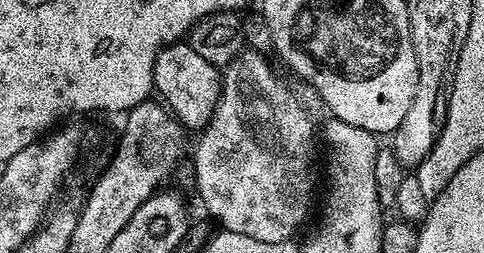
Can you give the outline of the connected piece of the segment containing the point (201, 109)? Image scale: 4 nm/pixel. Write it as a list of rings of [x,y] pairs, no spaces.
[[[187,41],[172,42],[158,52],[154,60],[152,84],[155,93],[162,99],[172,114],[179,119],[181,126],[188,132],[199,132],[212,118],[217,100],[220,99],[221,71],[210,60],[198,56]]]

